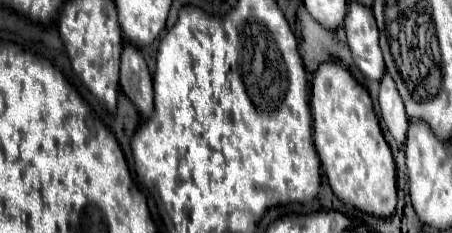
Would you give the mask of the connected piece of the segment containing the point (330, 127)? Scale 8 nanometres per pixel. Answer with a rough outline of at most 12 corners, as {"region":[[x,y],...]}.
{"region":[[314,73],[314,145],[334,195],[396,209],[396,163],[368,91]]}

